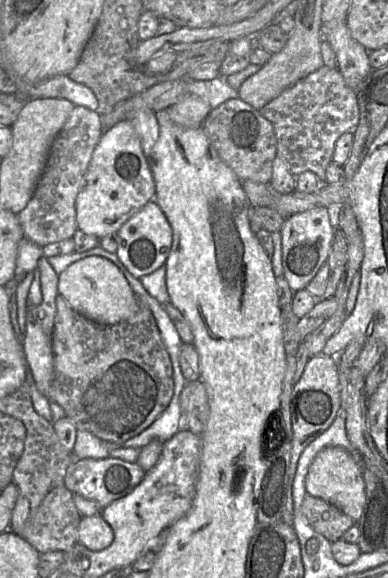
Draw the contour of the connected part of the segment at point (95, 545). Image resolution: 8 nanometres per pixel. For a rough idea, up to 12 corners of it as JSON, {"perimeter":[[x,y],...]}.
{"perimeter":[[101,513],[82,516],[77,535],[92,550],[108,547],[113,531]]}

